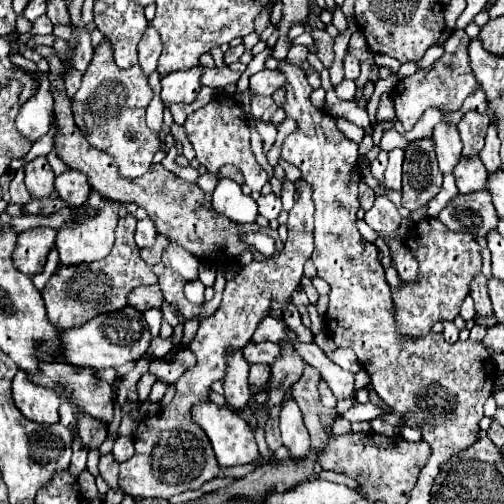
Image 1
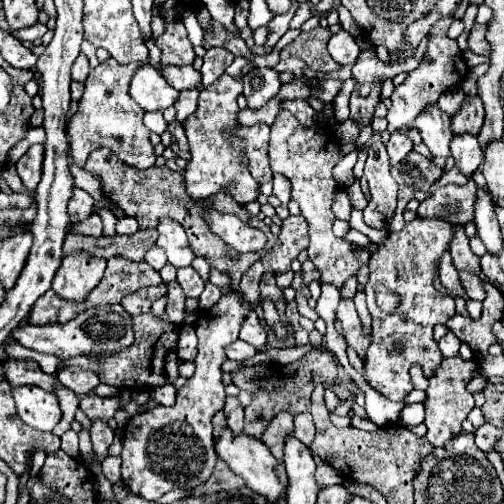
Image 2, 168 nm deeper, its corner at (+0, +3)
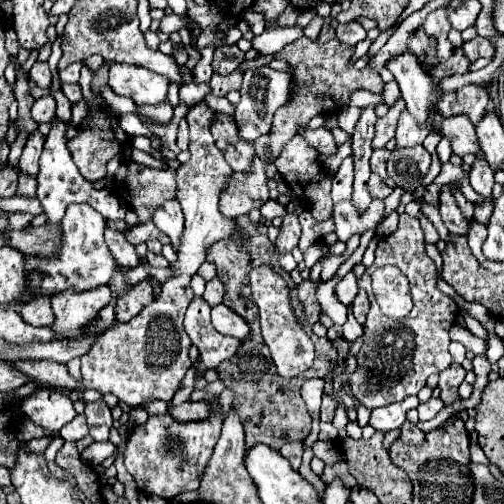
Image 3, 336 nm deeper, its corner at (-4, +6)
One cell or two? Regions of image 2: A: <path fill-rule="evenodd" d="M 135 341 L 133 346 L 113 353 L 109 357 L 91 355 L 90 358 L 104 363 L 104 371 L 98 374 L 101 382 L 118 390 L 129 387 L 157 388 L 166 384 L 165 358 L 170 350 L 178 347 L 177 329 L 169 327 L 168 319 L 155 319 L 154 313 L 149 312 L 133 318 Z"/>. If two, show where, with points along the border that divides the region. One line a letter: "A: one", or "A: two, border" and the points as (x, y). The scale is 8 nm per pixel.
A: one

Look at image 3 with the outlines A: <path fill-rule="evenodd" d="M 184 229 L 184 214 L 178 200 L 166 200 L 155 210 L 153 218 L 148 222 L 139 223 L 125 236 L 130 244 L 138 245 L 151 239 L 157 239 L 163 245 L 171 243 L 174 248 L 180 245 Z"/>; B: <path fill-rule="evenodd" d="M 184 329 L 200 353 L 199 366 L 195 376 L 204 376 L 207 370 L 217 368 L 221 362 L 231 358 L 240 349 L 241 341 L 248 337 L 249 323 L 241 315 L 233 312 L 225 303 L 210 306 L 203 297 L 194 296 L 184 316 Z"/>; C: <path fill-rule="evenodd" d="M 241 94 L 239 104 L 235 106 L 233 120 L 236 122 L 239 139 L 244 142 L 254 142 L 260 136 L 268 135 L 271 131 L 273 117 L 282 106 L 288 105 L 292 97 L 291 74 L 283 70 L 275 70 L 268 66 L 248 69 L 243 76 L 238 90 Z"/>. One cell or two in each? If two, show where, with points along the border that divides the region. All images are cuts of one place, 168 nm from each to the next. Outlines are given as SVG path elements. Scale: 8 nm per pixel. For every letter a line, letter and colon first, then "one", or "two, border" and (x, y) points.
A: two, border (152, 218), (154, 225), (168, 237), (170, 242)
B: two, border (211, 307), (209, 315), (212, 326), (221, 333), (234, 336), (240, 341)
C: one

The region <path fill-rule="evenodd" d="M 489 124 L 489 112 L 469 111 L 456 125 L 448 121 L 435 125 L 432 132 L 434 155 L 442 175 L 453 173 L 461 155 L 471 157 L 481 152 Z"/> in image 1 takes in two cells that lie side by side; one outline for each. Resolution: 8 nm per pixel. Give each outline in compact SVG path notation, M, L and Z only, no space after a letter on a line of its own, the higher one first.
M469 111L464 114L463 118L456 124L463 145L463 156L477 156L481 152L489 124L489 112Z
M442 121L435 125L432 132L434 155L436 155L438 168L442 175L453 173L462 155L463 145L456 125Z

